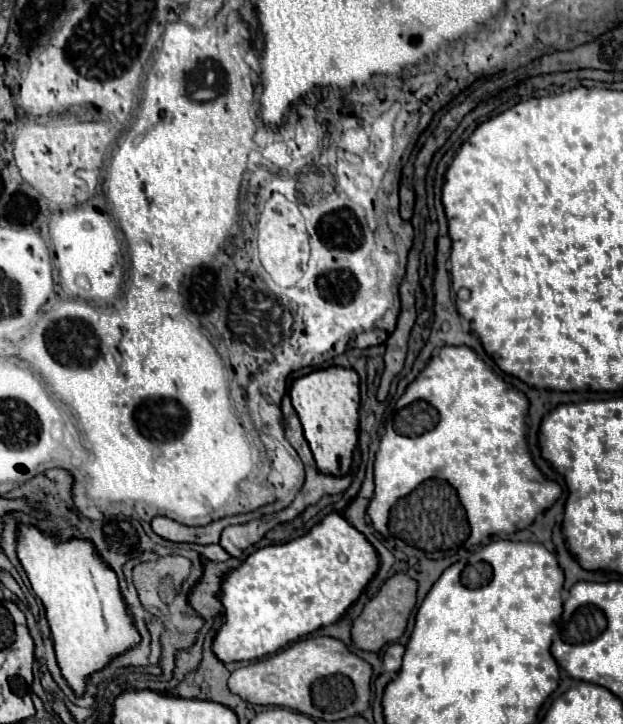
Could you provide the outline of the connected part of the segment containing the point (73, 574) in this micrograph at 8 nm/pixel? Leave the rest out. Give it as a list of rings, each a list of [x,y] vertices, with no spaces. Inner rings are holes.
[[[21,527],[17,557],[47,611],[61,673],[71,689],[77,695],[83,695],[85,677],[89,677],[89,673],[101,669],[109,657],[121,655],[139,643],[139,633],[127,615],[117,577],[97,561],[97,553],[93,553],[89,541],[69,541],[59,545],[35,527]]]

